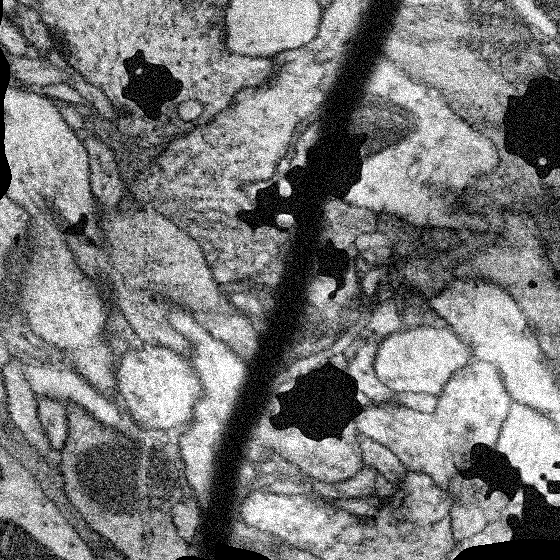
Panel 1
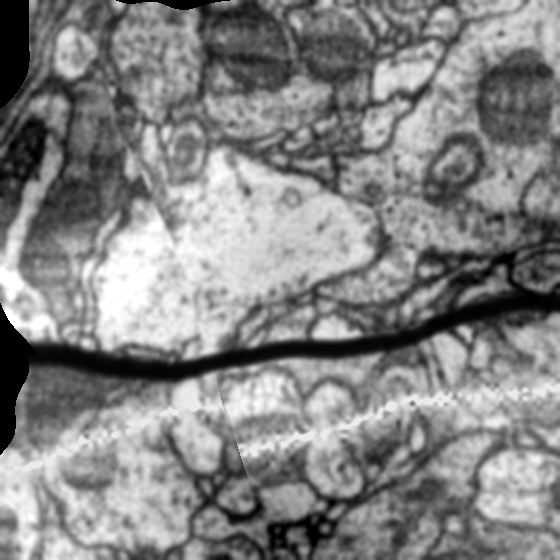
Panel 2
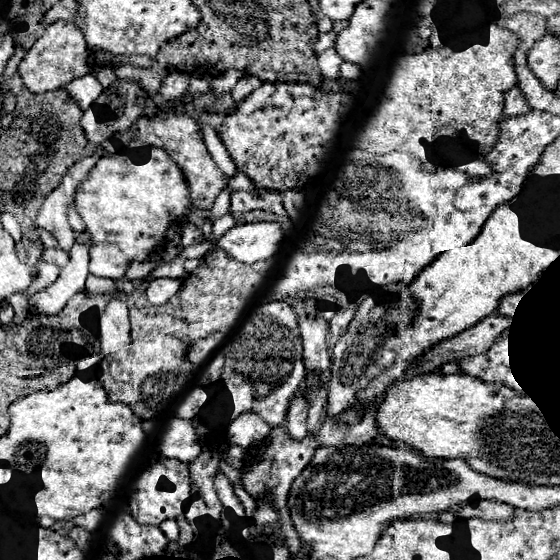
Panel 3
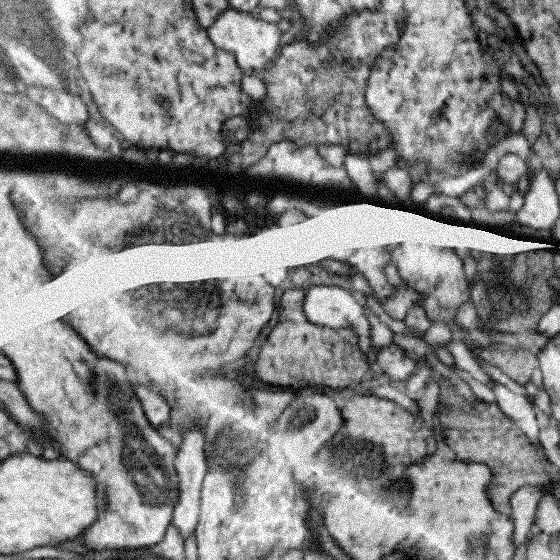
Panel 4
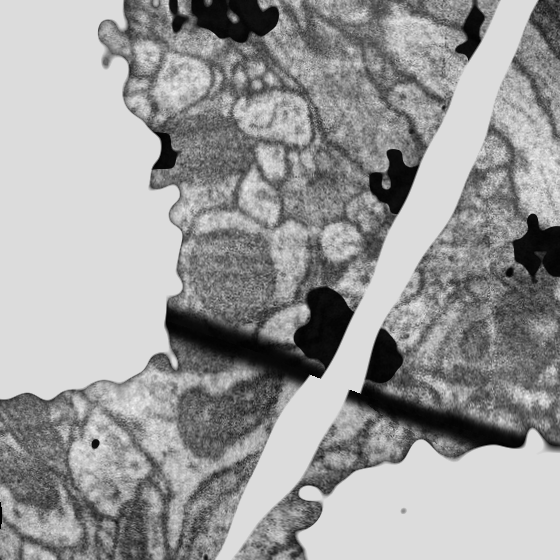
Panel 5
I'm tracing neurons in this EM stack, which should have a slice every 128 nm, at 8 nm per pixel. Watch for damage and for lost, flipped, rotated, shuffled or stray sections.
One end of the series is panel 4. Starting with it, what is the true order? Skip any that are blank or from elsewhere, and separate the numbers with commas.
4, 3, 2, 5, 1

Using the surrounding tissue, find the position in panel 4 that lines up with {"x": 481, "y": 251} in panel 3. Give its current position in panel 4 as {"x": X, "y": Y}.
{"x": 19, "y": 287}

